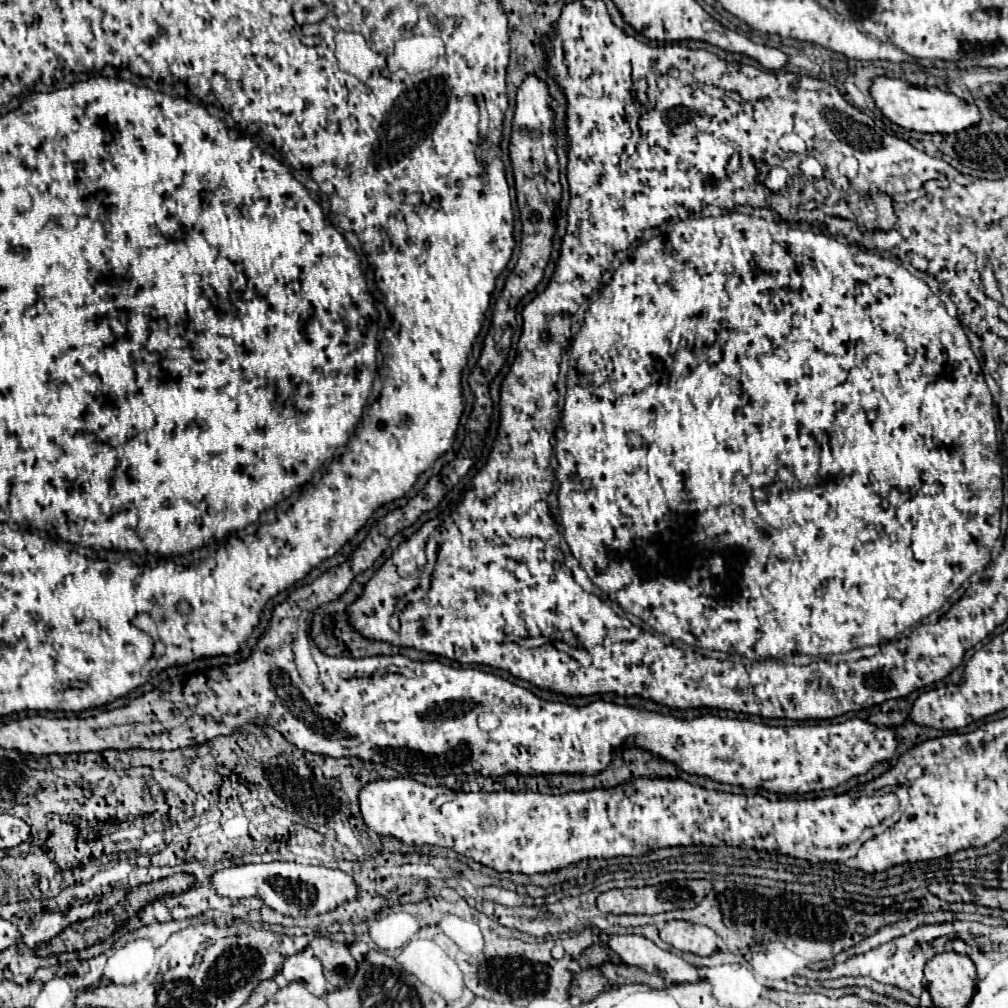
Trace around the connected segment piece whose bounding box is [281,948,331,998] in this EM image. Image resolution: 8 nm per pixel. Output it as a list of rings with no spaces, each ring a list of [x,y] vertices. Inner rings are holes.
[[[305,948],[301,954],[295,954],[283,962],[281,974],[289,982],[303,984],[313,996],[325,996],[331,992],[331,984],[323,976],[321,962],[311,954],[311,948]]]

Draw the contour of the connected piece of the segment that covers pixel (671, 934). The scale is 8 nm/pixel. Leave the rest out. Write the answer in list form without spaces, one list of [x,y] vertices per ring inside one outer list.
[[[673,920],[659,930],[659,936],[663,942],[671,944],[681,952],[711,956],[717,950],[717,934],[701,924]]]

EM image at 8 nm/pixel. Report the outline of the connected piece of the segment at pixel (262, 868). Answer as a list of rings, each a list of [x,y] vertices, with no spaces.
[[[271,862],[271,864],[245,864],[235,868],[225,868],[213,878],[213,888],[219,896],[239,900],[239,898],[259,898],[271,910],[283,916],[317,916],[335,910],[337,906],[355,900],[359,896],[359,886],[355,880],[341,872],[325,866],[303,866],[295,862]]]

